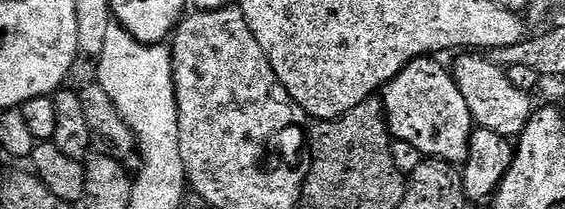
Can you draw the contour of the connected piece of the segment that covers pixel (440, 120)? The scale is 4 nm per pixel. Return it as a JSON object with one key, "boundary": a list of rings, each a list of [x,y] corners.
{"boundary":[[[434,57],[414,59],[391,83],[386,84],[380,98],[386,106],[386,124],[390,127],[390,134],[395,140],[414,145],[423,157],[449,160],[454,147],[465,149],[469,145],[470,133],[475,130],[476,124],[468,113],[464,93],[460,93],[453,74],[447,68],[445,71],[438,61]]]}

